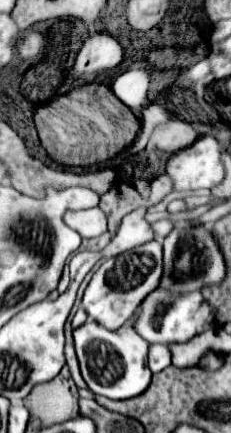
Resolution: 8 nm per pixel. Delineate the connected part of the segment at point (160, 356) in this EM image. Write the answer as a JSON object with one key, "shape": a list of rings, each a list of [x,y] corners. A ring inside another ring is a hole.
{"shape":[[[151,344],[149,346],[149,368],[151,372],[161,372],[171,364],[171,350],[163,344]]]}

